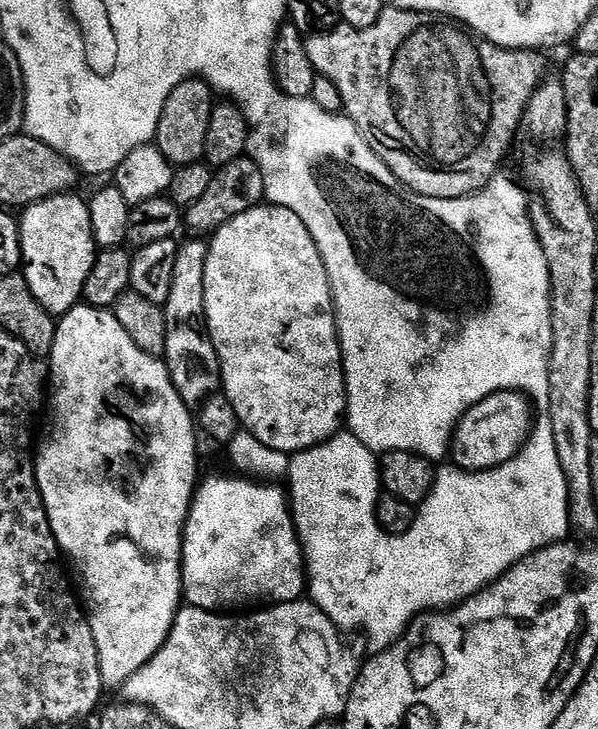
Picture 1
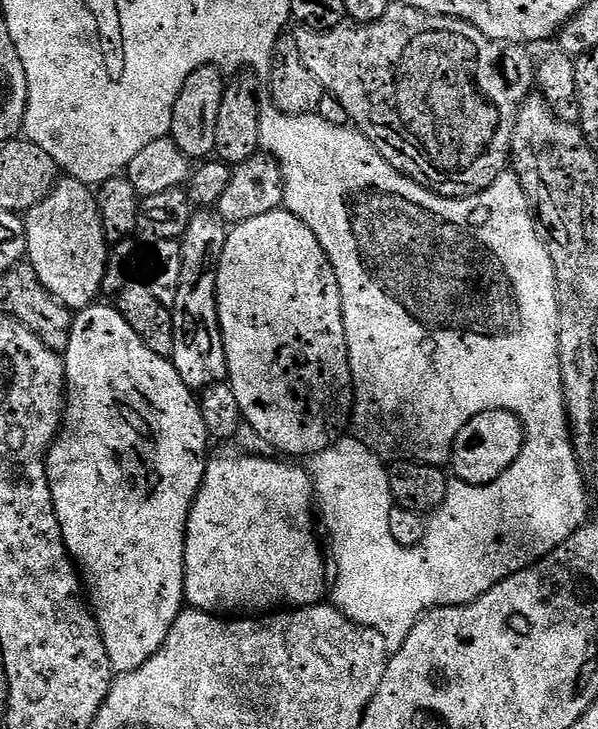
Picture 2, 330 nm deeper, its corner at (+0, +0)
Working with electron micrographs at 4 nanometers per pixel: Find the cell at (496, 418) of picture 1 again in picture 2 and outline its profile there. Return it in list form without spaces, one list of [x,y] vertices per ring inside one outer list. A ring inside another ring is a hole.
[[[494,408],[489,412],[480,412],[477,416],[468,416],[450,445],[452,472],[457,481],[466,484],[488,484],[512,464],[520,448],[521,424],[512,412]]]

